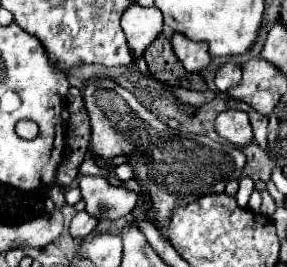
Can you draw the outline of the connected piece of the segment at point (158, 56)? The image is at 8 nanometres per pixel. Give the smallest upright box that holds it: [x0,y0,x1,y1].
[143,31,205,89]

